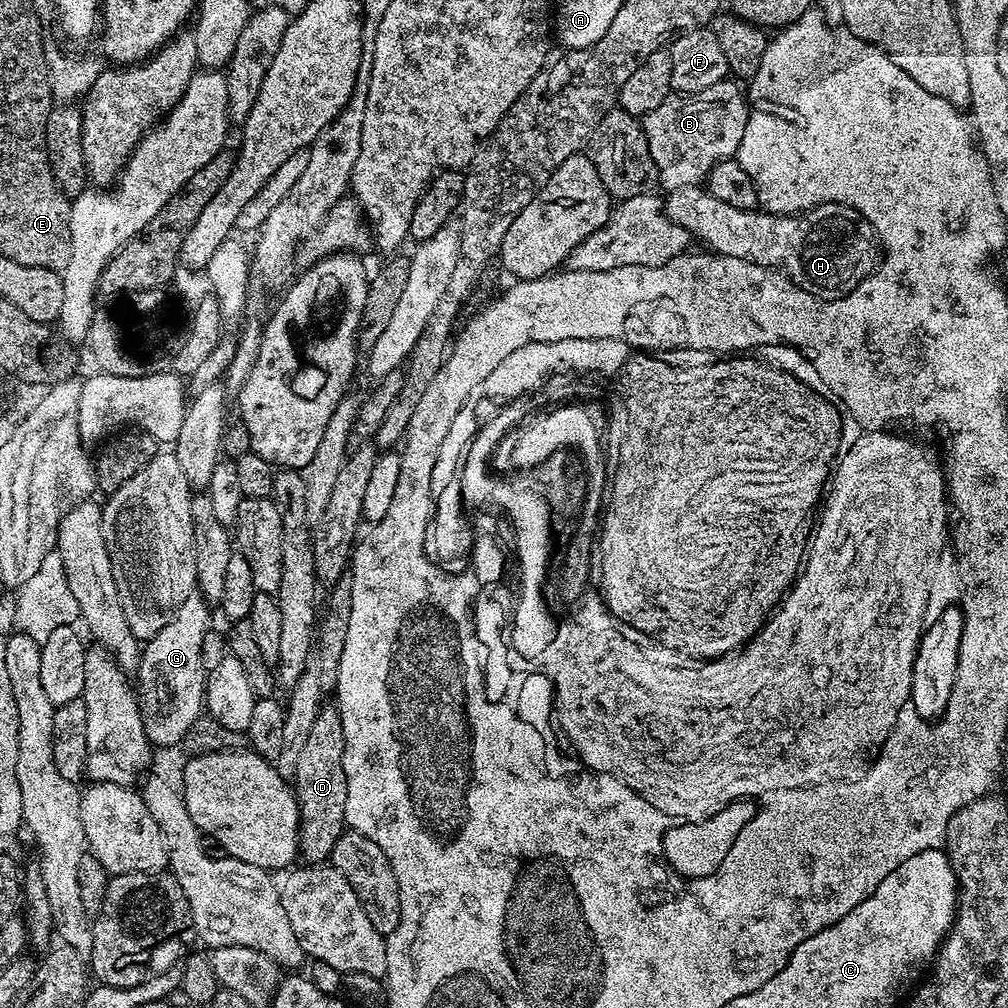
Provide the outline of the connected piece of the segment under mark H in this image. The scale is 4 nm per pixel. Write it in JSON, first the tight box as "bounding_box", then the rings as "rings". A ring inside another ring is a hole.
{"bounding_box":[664,184,878,300],"rings":[[[695,184],[668,192],[664,213],[685,228],[689,237],[697,236],[708,247],[705,249],[782,270],[799,288],[823,300],[837,300],[853,292],[878,263],[876,229],[845,204],[819,204],[799,214],[738,210],[738,206],[714,198],[707,187]]]}

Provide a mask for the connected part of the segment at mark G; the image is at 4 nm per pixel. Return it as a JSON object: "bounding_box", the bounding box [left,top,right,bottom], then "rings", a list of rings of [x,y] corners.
{"bounding_box":[134,594,210,749],"rings":[[[194,594],[186,598],[186,602],[182,602],[172,615],[172,620],[143,645],[140,653],[140,665],[134,673],[134,688],[138,693],[144,733],[149,744],[157,749],[179,745],[186,730],[194,726],[205,707],[206,667],[202,658],[202,638],[210,629],[208,611],[210,605],[203,596]]]}

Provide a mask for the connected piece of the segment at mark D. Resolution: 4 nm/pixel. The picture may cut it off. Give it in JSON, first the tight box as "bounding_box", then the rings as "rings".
{"bounding_box":[294,706,346,866],"rings":[[[334,706],[321,707],[314,726],[307,735],[303,751],[299,755],[294,779],[296,801],[300,807],[301,861],[320,866],[331,857],[336,839],[346,831],[344,807],[346,806],[346,770],[342,766],[344,739],[340,711]]]}

